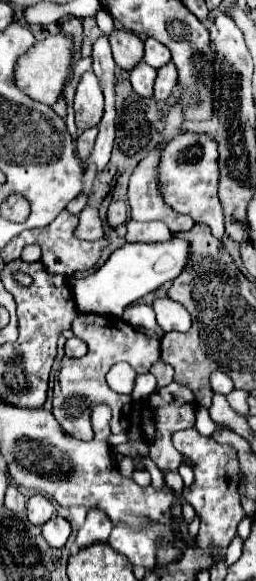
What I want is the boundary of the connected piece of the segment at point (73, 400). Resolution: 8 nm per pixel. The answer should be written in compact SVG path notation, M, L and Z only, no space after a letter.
M79 314L75 318L73 332L77 338L81 338L89 346L89 354L85 354L83 358L77 358L77 360L63 358L61 370L55 380L55 388L53 388L53 416L55 416L55 420L73 438L91 440L93 430L91 430L91 422L89 422L89 410L93 404L105 402L111 406L111 412L113 412L111 432L113 434L127 432L131 426L129 418L127 418L127 414L131 414L131 396L115 394L107 386L105 374L117 362L129 362L141 374L149 372L151 364L159 360L159 340L151 340L151 338L143 336L141 332L131 328L125 320L121 320L121 318L115 320L113 316Z

